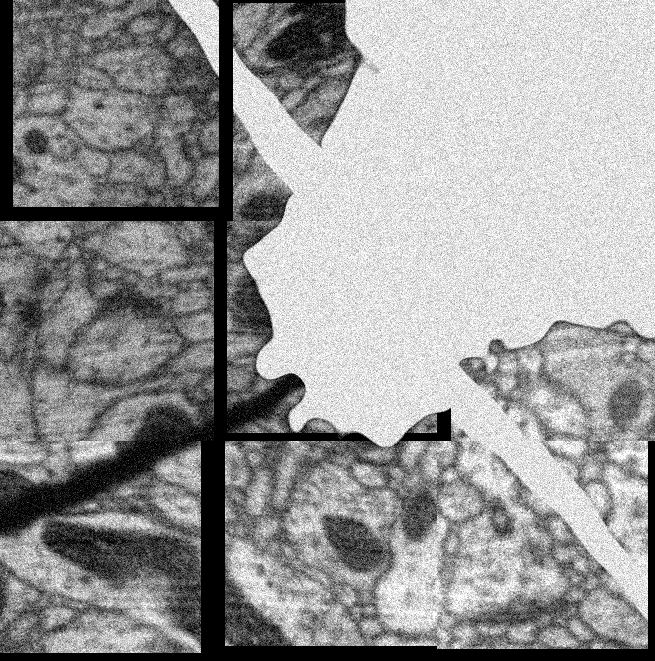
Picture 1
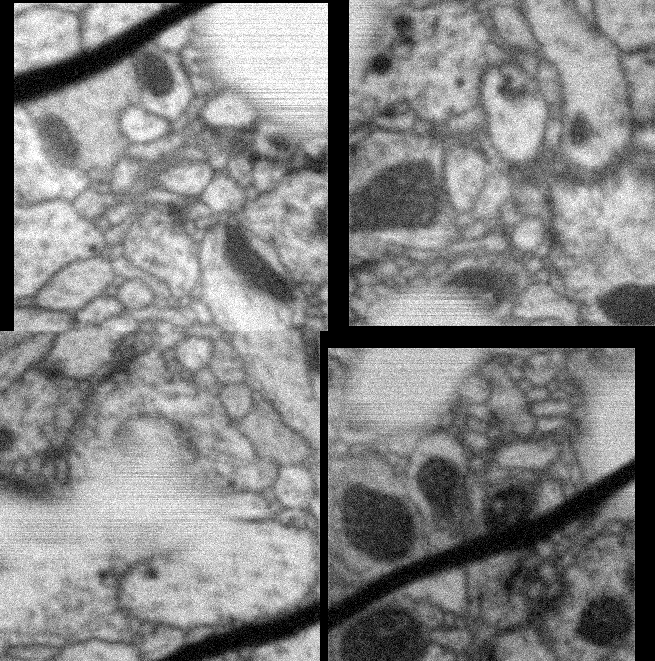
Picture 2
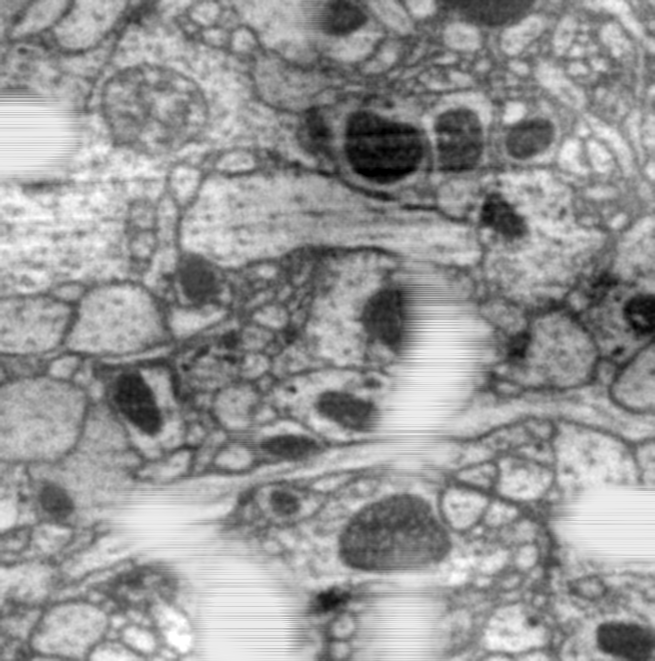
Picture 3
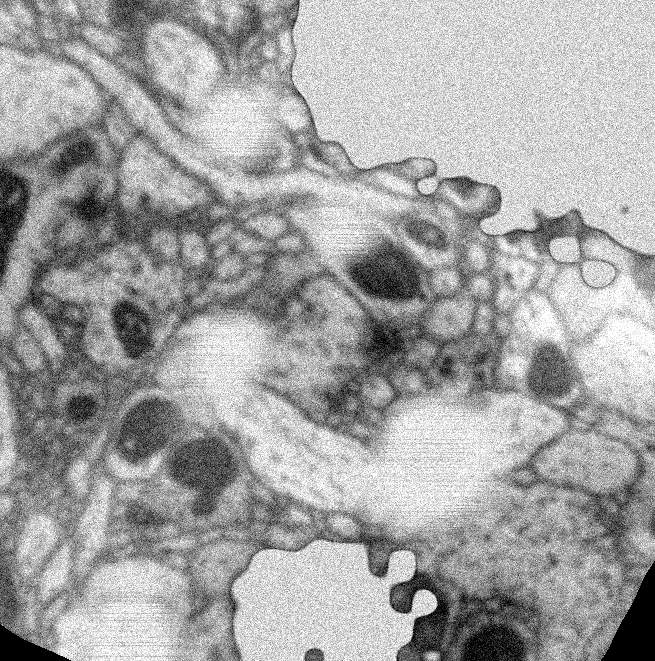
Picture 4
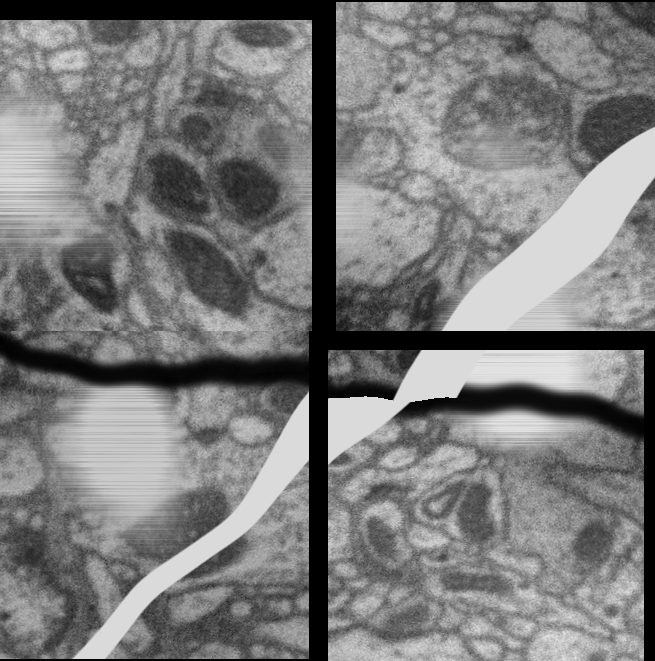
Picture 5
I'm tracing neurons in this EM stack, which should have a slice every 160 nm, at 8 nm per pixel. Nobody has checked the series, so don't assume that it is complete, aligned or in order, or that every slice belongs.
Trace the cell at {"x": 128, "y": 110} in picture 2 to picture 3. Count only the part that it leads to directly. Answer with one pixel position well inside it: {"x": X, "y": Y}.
{"x": 175, "y": 467}

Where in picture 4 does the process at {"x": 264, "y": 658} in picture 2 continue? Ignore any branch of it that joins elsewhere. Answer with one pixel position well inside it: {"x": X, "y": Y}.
{"x": 306, "y": 361}

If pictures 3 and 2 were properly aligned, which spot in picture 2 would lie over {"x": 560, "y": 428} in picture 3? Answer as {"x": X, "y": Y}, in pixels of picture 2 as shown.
{"x": 558, "y": 47}

